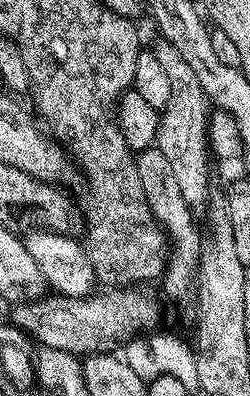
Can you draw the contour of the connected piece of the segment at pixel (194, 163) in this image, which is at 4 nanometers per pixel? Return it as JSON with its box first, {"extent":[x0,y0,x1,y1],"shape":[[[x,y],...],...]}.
{"extent":[157,41,211,209],"shape":[[[165,41],[160,42],[160,47],[157,47],[157,54],[161,63],[165,65],[165,71],[169,73],[169,85],[171,86],[171,100],[161,111],[157,146],[159,151],[165,153],[166,159],[169,160],[169,166],[173,168],[173,173],[177,177],[185,201],[192,209],[200,209],[199,207],[203,206],[206,208],[208,206],[207,194],[211,191],[211,167],[207,164],[207,159],[209,160],[209,144],[207,141],[209,100],[206,93],[201,89],[201,81],[197,81],[193,69],[189,69],[189,65],[185,65],[185,61],[179,56],[177,49],[173,49],[173,45],[169,45]]]}

